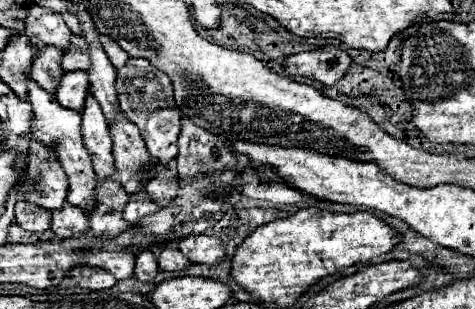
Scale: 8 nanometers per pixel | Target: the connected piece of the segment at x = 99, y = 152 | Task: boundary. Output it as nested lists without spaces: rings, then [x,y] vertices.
[[[88,93],[86,107],[82,111],[82,139],[84,139],[86,149],[90,151],[96,175],[102,179],[114,177],[116,167],[114,167],[114,157],[112,157],[110,129],[92,93]]]

